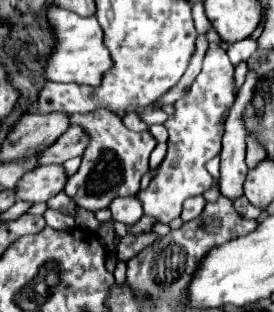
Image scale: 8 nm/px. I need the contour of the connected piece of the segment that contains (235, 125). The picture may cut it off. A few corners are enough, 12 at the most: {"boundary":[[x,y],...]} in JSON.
{"boundary":[[248,72],[230,108],[220,152],[220,194],[240,198],[248,168],[242,112],[258,76]]}

